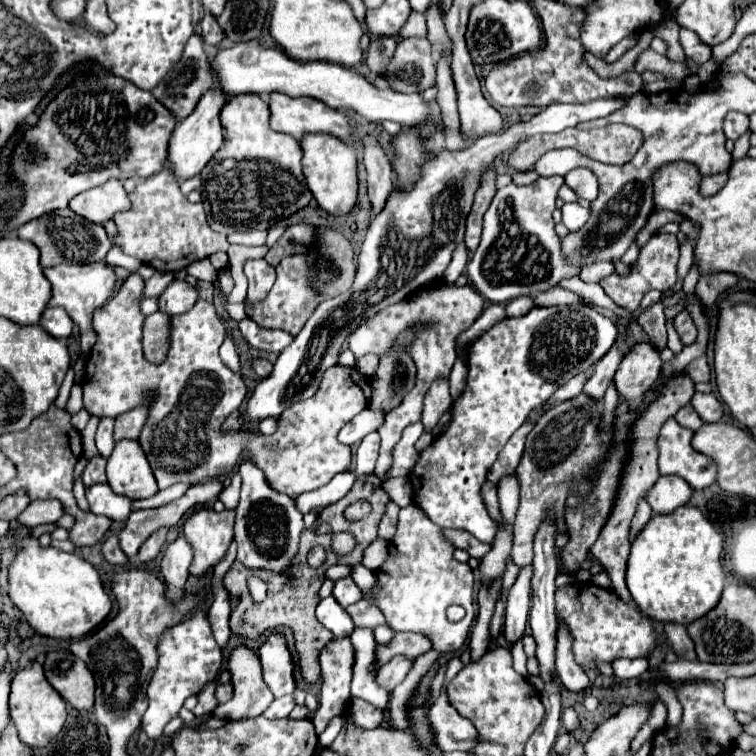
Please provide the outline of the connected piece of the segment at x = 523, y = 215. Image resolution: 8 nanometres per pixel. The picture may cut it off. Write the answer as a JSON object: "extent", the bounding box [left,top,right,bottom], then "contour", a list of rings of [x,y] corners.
{"extent":[466,177,580,303],"contour":[[[540,177],[532,185],[506,185],[500,187],[484,213],[482,241],[474,251],[466,271],[476,291],[494,303],[508,303],[522,295],[538,295],[552,289],[560,279],[574,277],[580,267],[562,259],[560,237],[554,231],[552,211],[556,209],[556,193],[564,177]]]}

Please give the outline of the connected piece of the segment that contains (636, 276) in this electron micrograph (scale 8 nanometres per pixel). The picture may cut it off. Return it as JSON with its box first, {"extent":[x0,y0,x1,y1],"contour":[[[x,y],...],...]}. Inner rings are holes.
{"extent":[600,233,678,311],"contour":[[[656,233],[646,247],[640,249],[638,261],[632,265],[632,275],[628,277],[620,277],[618,273],[612,273],[610,277],[606,277],[600,285],[606,291],[606,295],[620,307],[634,311],[632,307],[638,307],[644,293],[650,289],[657,289],[662,293],[670,291],[676,283],[676,263],[678,263],[678,239],[676,235],[664,235],[664,233]]]}

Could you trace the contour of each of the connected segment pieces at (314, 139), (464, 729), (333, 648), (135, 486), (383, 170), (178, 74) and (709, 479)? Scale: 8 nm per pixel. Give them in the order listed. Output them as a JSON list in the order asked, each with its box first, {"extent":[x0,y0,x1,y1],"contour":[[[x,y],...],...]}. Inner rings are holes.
[{"extent":[302,135,358,217],"contour":[[[306,135],[306,139],[302,139],[302,151],[304,151],[302,159],[304,175],[318,205],[334,217],[350,213],[358,197],[356,149],[346,143],[338,143],[338,139],[334,139],[332,135]]]},{"extent":[428,685,478,751],"contour":[[[446,685],[438,697],[438,703],[430,709],[428,723],[432,727],[434,745],[440,751],[470,751],[470,747],[478,743],[474,725],[468,719],[462,719],[462,715],[456,715],[450,703],[446,703]]]},{"extent":[314,639,354,735],"contour":[[[332,639],[320,653],[322,667],[322,693],[320,707],[314,715],[314,727],[320,735],[332,717],[342,715],[350,699],[350,677],[352,677],[354,653],[350,639]]]},{"extent":[106,439,158,499],"contour":[[[126,439],[126,443],[116,443],[108,457],[106,475],[112,491],[128,499],[146,499],[158,491],[156,479],[138,441]]]},{"extent":[362,135,392,219],"contour":[[[366,135],[362,139],[364,143],[364,167],[368,171],[368,199],[370,199],[370,217],[374,219],[386,205],[390,193],[392,193],[392,167],[390,159],[382,151],[380,143]]]},{"extent":[152,33,214,119],"contour":[[[194,33],[194,35],[188,39],[186,47],[184,47],[182,59],[180,59],[180,61],[174,65],[174,69],[164,77],[164,81],[160,81],[158,87],[152,89],[152,95],[154,95],[164,107],[168,107],[170,111],[174,111],[174,115],[176,115],[178,119],[184,119],[184,117],[188,117],[188,115],[194,111],[194,107],[196,107],[198,99],[202,97],[202,93],[214,85],[214,75],[212,75],[210,71],[212,71],[212,69],[210,69],[210,59],[208,59],[206,53],[204,53],[202,35]]]},{"extent":[658,417,718,489],"contour":[[[670,417],[658,435],[660,475],[678,475],[692,489],[706,489],[716,483],[718,467],[714,459],[692,449],[692,431],[684,429]]]}]

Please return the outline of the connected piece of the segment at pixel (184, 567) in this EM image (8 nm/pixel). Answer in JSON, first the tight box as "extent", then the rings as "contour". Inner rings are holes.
{"extent":[160,535,194,601],"contour":[[[180,535],[176,541],[172,541],[164,551],[160,569],[162,569],[162,577],[168,585],[166,595],[174,601],[180,599],[184,593],[184,583],[190,575],[188,567],[192,563],[192,559],[194,559],[194,551],[184,535]]]}

